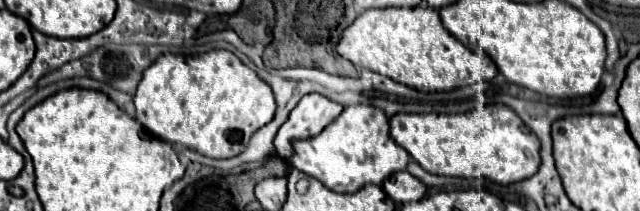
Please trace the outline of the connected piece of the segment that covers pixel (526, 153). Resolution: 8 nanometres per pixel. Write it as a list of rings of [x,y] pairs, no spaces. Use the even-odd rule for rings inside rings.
[[[479,104],[459,114],[398,113],[389,124],[391,138],[431,174],[489,178],[497,184],[513,184],[533,176],[541,164],[537,136],[505,104]]]

